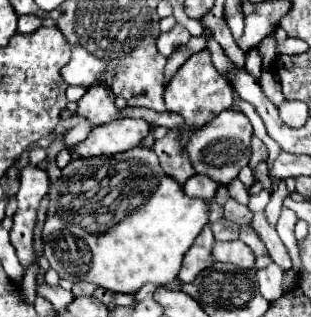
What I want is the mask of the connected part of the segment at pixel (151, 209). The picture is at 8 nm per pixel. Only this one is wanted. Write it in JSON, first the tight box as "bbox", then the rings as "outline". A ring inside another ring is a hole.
{"bbox":[42,171,208,293],"outline":[[[164,171],[158,179],[158,191],[154,187],[154,195],[150,195],[134,215],[126,215],[118,227],[110,227],[110,231],[102,231],[102,235],[90,235],[90,231],[66,223],[62,215],[54,215],[54,211],[58,211],[58,199],[50,201],[48,211],[42,243],[50,267],[58,271],[60,279],[72,283],[90,281],[114,293],[134,293],[146,283],[158,287],[170,285],[182,267],[184,253],[208,223],[206,201],[186,197],[182,187]]]}

